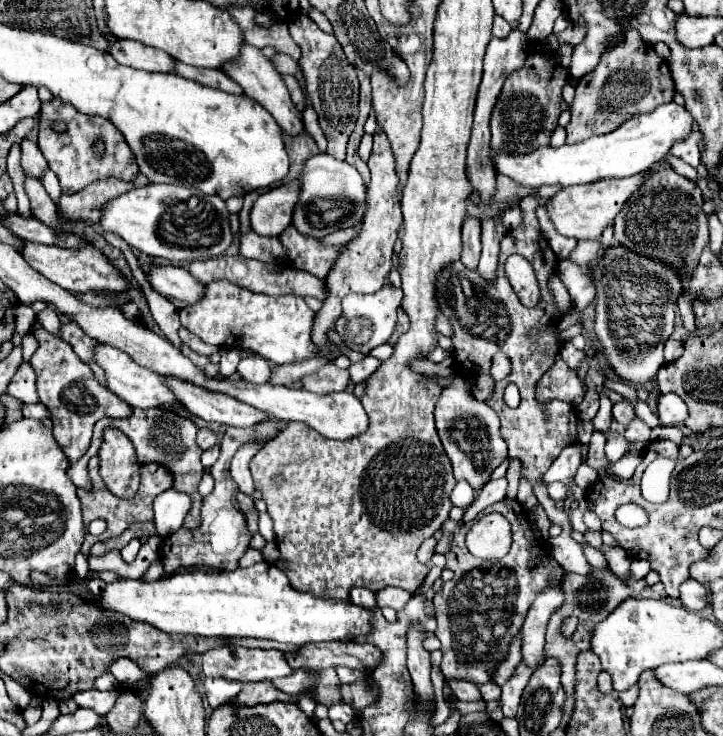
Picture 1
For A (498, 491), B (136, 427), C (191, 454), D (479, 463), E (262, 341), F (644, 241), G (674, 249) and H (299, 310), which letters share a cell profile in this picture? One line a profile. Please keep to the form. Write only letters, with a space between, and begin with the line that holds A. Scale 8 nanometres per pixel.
A
B C
D
E H
F G

